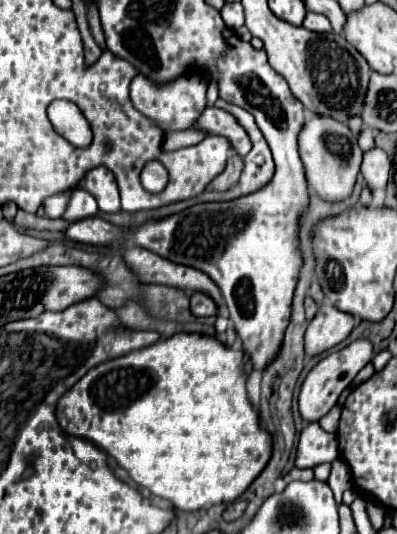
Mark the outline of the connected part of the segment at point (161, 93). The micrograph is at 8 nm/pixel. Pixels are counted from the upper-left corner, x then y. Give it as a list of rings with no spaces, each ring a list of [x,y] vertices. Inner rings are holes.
[[[138,74],[130,82],[130,98],[138,112],[154,120],[162,128],[162,132],[168,134],[174,130],[186,130],[190,128],[190,124],[194,124],[196,116],[200,116],[200,112],[206,108],[206,88],[208,82],[196,74],[184,74],[178,80],[164,86],[156,86],[146,76]]]

